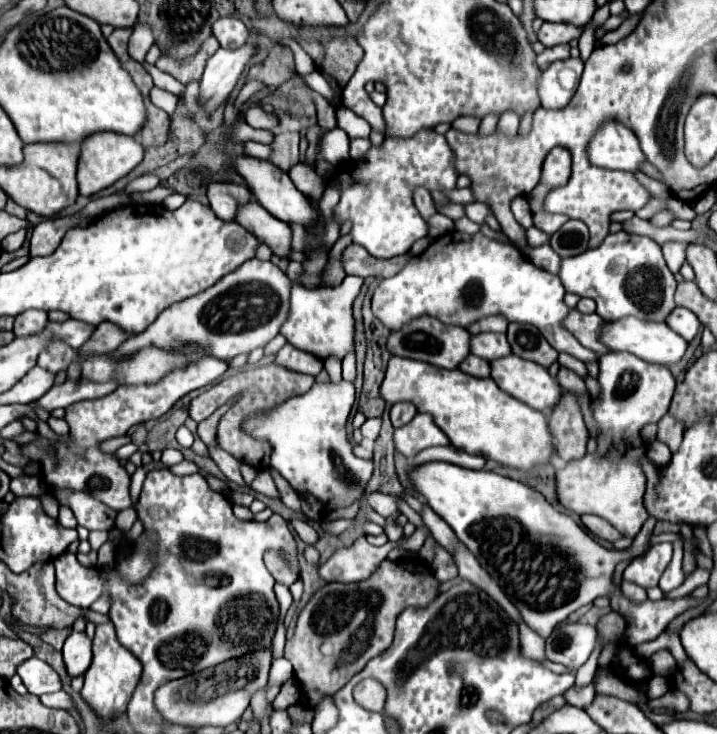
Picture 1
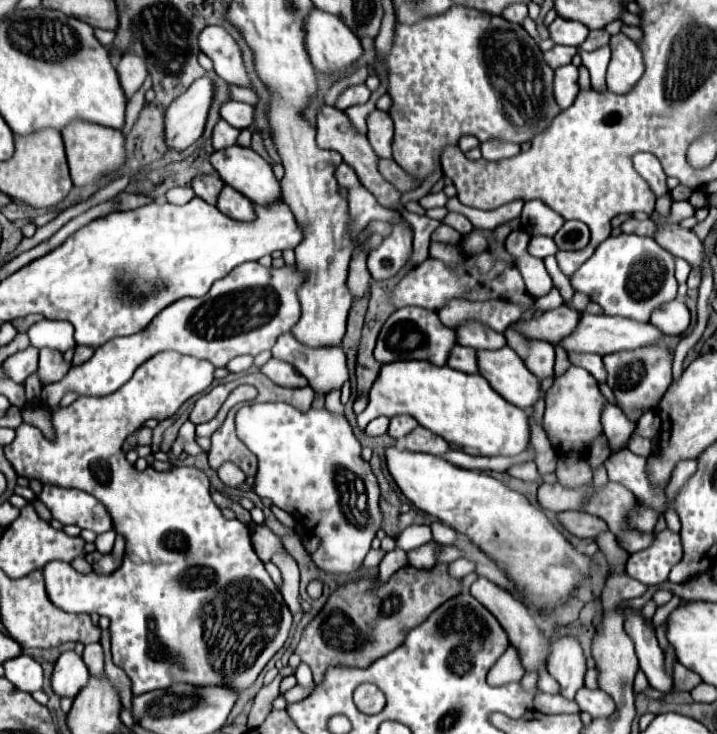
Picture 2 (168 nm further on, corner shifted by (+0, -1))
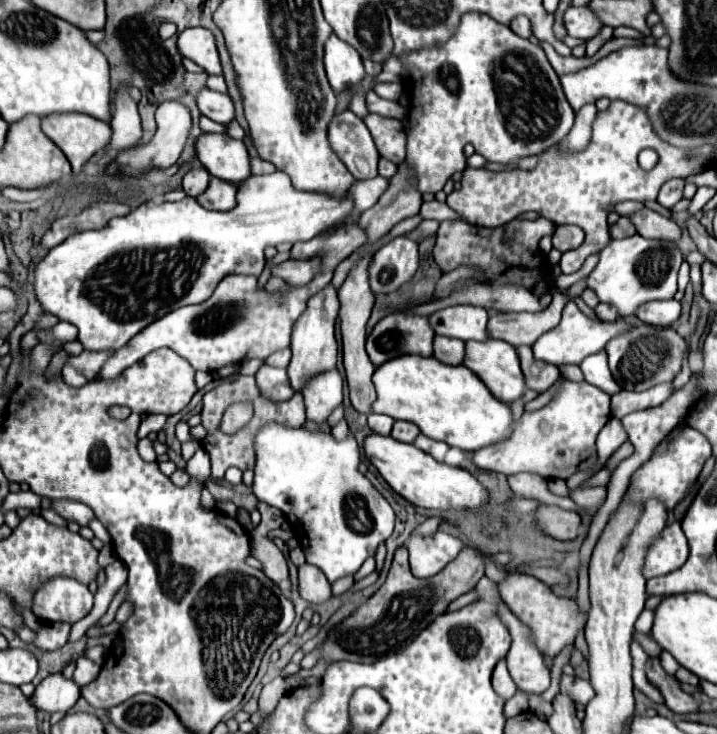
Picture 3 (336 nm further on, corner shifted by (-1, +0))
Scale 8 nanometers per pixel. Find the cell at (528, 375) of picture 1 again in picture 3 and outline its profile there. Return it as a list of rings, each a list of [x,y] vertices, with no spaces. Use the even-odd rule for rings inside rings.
[[[503,340],[465,342],[465,362],[463,362],[463,366],[467,366],[473,374],[477,374],[481,378],[481,382],[489,388],[489,392],[501,402],[513,402],[517,398],[521,398],[521,394],[525,392],[525,378],[523,378],[523,372],[519,368],[517,350]]]

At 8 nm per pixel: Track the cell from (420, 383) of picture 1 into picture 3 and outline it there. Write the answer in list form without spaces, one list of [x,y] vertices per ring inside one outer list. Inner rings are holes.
[[[405,354],[401,358],[393,358],[385,364],[381,364],[373,374],[373,384],[377,390],[377,400],[373,404],[373,412],[387,414],[395,420],[409,420],[409,422],[417,424],[419,430],[433,440],[441,440],[449,446],[475,452],[475,450],[481,450],[481,448],[495,444],[509,436],[509,430],[511,430],[509,406],[499,402],[487,390],[487,386],[465,366],[449,366],[449,364],[437,362],[433,356],[425,358],[425,356],[407,356]]]

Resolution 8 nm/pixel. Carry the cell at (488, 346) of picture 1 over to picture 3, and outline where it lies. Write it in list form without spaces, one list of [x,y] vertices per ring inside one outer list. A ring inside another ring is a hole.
[[[457,304],[437,310],[429,316],[429,324],[435,334],[459,338],[459,340],[487,340],[489,312],[481,306]]]

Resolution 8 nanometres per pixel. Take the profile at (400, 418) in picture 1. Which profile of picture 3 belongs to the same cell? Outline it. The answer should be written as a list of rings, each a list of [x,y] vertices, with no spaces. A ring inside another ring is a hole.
[[[397,420],[395,426],[393,426],[393,430],[391,430],[391,436],[393,436],[395,440],[399,440],[399,442],[409,442],[409,444],[413,444],[415,438],[419,436],[419,428],[417,428],[415,424],[411,424],[411,422]]]

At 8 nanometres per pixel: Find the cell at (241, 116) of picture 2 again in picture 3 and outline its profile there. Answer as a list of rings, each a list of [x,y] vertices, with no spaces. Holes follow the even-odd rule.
[[[201,88],[197,92],[197,106],[199,106],[199,112],[203,116],[207,116],[219,124],[229,124],[235,118],[231,98],[227,94],[213,92],[209,88]]]

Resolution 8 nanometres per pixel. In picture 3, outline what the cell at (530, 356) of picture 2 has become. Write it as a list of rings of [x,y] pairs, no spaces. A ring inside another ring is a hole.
[[[519,346],[517,354],[521,360],[521,370],[523,370],[527,388],[535,392],[545,392],[559,378],[559,368],[553,364],[535,360],[529,346]]]

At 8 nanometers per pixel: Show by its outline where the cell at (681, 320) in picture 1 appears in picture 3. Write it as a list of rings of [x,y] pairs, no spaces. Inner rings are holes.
[[[655,300],[645,302],[645,306],[637,308],[637,318],[651,326],[671,326],[681,314],[681,304],[677,300]]]

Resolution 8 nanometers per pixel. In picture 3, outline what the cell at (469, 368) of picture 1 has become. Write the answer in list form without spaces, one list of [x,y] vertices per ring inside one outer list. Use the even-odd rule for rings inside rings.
[[[435,336],[435,340],[433,340],[433,356],[435,356],[439,362],[443,362],[443,364],[457,366],[457,364],[463,362],[465,342],[457,340],[457,338]]]

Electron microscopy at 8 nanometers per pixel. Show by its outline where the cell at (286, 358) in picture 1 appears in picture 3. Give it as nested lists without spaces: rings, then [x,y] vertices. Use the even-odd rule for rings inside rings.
[[[261,366],[259,372],[255,374],[255,380],[257,380],[257,388],[261,390],[261,396],[265,396],[265,400],[269,402],[285,402],[293,396],[287,370],[283,368]]]

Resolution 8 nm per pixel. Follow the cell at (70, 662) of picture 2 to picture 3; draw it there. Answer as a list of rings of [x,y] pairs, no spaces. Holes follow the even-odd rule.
[[[51,674],[35,688],[29,700],[37,712],[55,714],[55,712],[69,712],[79,696],[81,690],[73,680],[63,678],[63,674]]]

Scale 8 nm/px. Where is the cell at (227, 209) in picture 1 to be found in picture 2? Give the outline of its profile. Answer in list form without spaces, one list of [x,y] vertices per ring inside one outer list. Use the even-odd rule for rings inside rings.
[[[200,175],[200,177],[194,177],[194,181],[192,181],[194,193],[210,205],[218,203],[218,195],[220,195],[222,187],[224,187],[224,181],[218,175]]]

